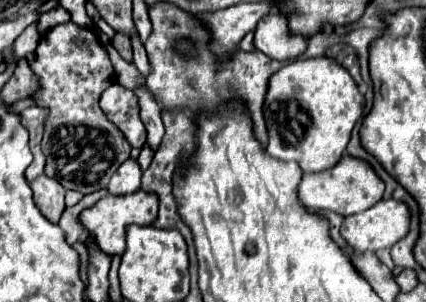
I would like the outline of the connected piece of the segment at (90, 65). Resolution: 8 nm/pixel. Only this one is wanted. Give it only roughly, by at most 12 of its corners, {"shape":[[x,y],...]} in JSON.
{"shape":[[93,30],[41,36],[45,174],[107,188],[131,144],[99,108],[117,78]]}

